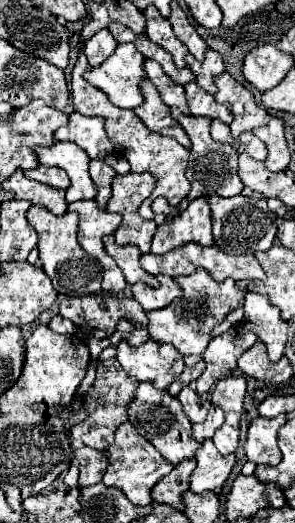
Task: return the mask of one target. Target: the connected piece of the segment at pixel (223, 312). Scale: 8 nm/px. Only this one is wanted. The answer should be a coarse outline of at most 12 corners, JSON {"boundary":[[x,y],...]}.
{"boundary":[[204,269],[178,277],[182,297],[146,313],[154,341],[202,355],[246,291]]}

